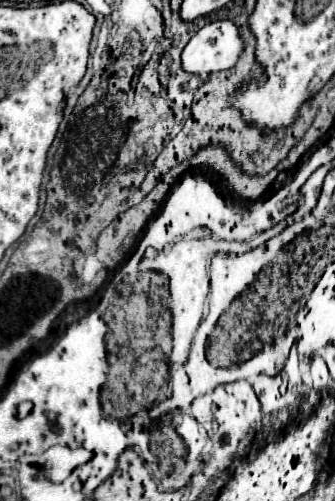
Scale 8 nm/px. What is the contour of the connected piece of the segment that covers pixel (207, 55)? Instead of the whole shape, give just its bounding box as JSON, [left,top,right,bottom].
[183,19,245,75]

